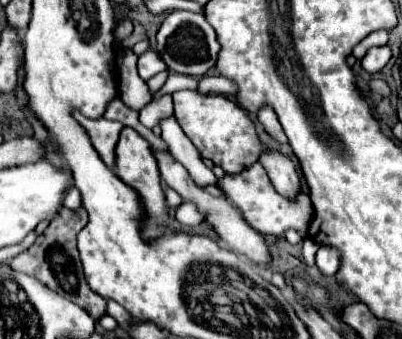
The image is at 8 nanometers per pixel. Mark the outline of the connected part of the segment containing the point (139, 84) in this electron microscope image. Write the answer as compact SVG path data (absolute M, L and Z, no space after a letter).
M119 47L117 51L117 71L119 71L119 89L117 97L136 111L151 102L151 91L147 83L137 73L137 55L131 49Z

